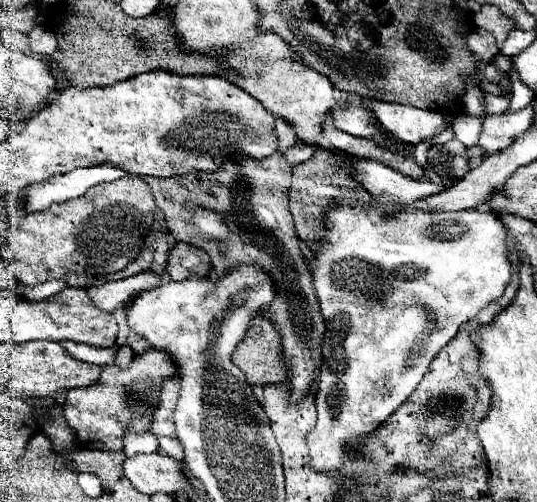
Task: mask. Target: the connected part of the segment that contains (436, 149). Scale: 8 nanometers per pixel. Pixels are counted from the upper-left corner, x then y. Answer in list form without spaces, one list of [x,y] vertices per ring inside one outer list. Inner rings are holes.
[[[457,138],[435,144],[429,150],[425,178],[427,180],[461,180],[471,172],[471,162],[467,158],[467,146]]]

